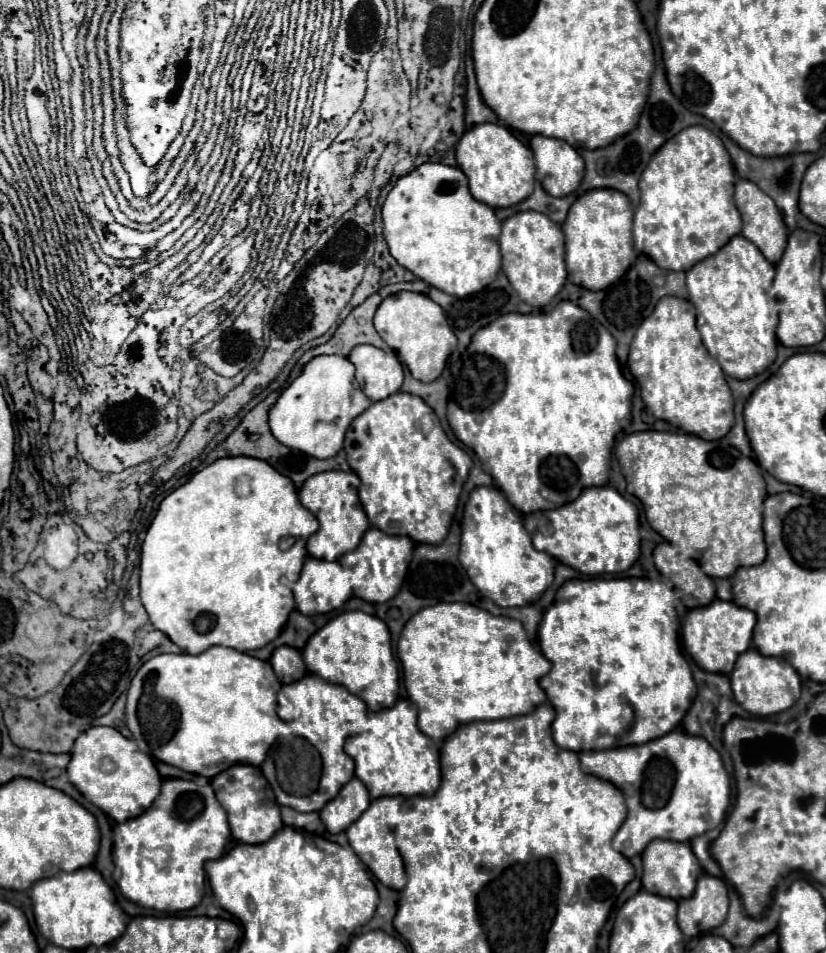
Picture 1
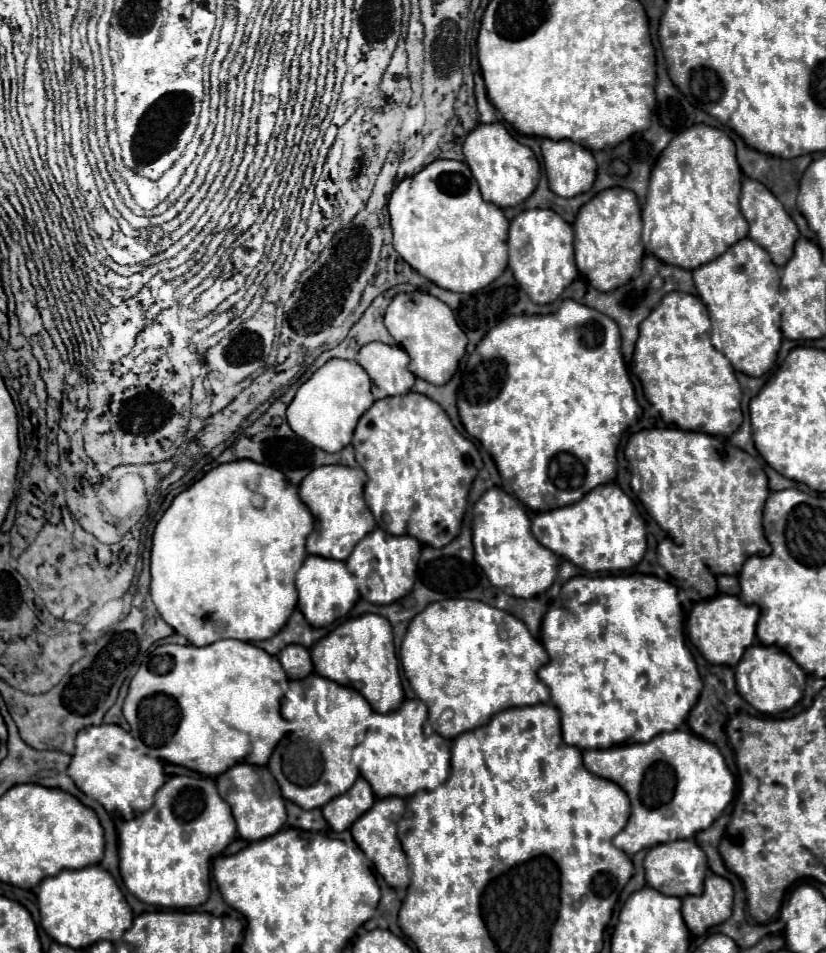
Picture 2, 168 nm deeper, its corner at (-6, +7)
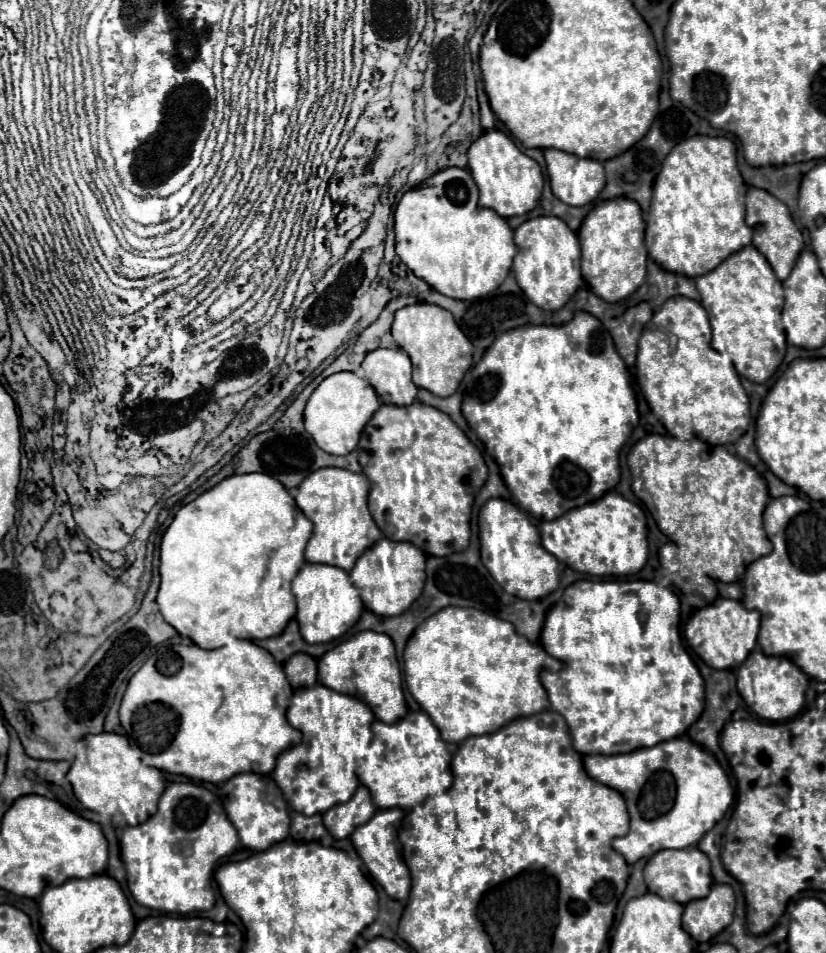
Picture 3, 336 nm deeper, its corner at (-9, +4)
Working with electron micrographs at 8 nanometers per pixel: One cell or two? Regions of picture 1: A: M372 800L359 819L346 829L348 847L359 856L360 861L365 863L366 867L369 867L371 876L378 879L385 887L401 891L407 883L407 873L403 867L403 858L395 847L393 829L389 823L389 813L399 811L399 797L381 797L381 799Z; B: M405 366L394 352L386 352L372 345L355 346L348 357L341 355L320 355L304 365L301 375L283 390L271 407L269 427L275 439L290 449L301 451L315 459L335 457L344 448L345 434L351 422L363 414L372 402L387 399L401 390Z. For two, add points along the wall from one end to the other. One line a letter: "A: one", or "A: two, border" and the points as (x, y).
A: one
B: two, border (348, 357), (348, 360), (354, 366), (354, 379), (371, 402)

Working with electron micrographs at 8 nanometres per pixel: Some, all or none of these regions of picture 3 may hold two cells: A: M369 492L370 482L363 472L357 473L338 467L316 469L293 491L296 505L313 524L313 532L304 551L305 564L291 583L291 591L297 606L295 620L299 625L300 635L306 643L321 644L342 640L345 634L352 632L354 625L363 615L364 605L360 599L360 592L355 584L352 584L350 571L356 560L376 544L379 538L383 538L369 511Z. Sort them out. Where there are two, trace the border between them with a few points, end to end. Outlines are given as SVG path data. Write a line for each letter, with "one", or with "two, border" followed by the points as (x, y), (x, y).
A: two, border (305, 562), (331, 564), (349, 571)

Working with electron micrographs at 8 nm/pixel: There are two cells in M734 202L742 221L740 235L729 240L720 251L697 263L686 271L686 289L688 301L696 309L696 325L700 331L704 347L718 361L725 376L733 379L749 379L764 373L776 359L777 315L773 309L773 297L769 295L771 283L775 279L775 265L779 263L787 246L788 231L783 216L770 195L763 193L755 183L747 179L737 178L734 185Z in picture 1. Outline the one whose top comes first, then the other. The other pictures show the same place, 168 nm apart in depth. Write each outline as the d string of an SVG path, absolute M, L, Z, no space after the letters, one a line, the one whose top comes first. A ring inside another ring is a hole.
M737 178L734 185L734 202L742 221L741 235L745 239L750 239L751 243L754 243L759 251L763 252L769 263L773 265L779 263L785 246L787 246L790 231L788 231L774 200L771 199L770 195L763 193L759 187L756 187L755 183L751 183L747 179Z
M736 235L720 251L697 263L689 271L686 271L686 289L688 301L696 309L696 325L700 331L704 347L710 355L718 361L725 376L733 379L749 379L760 373L764 373L776 359L777 315L773 309L773 297L769 295L771 283L775 279L775 267L769 263L762 251L745 239L743 235Z

